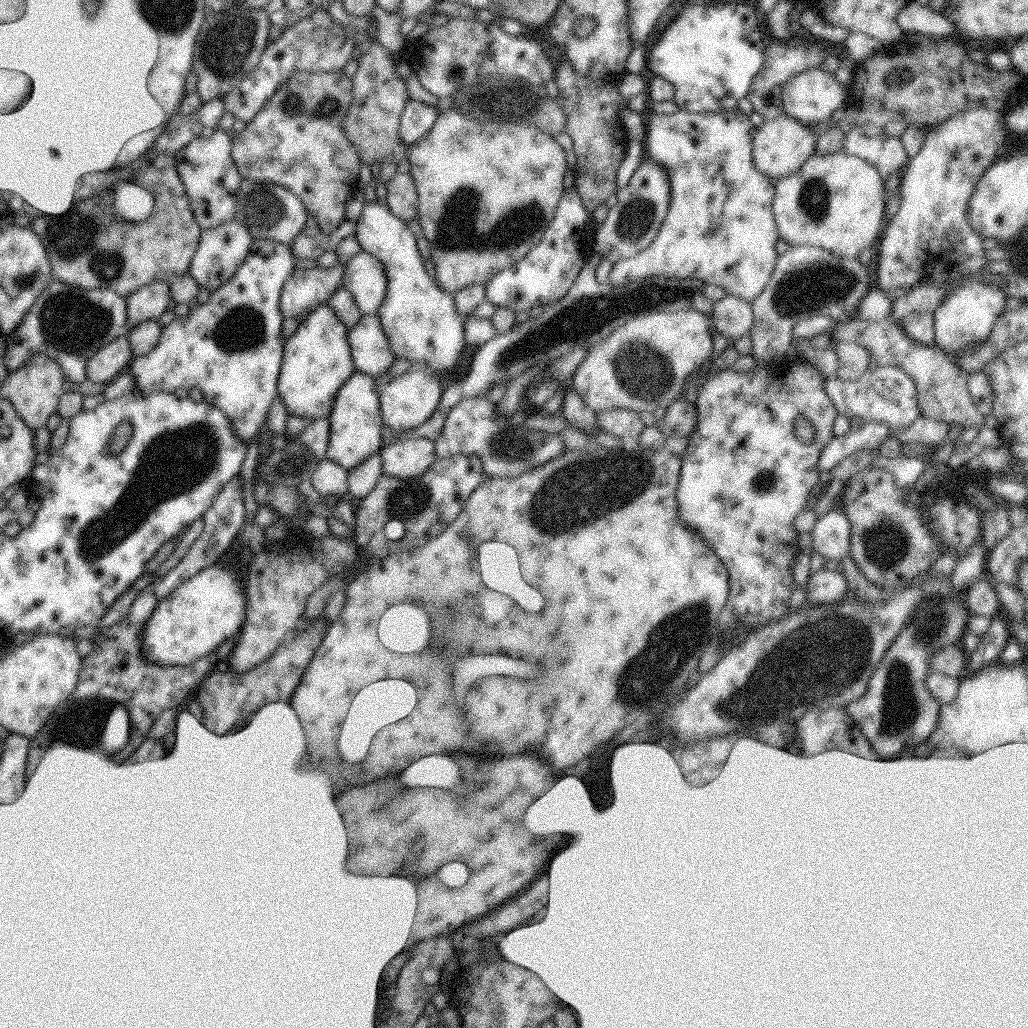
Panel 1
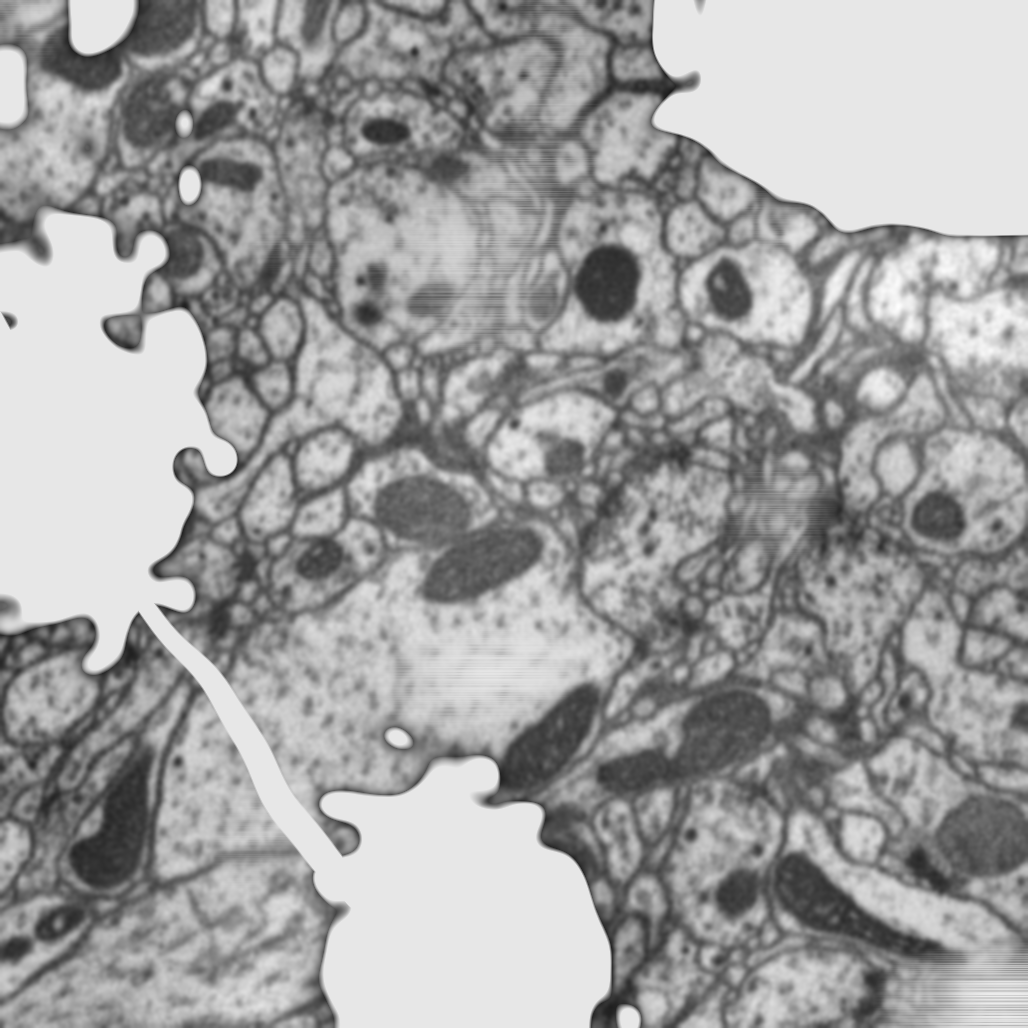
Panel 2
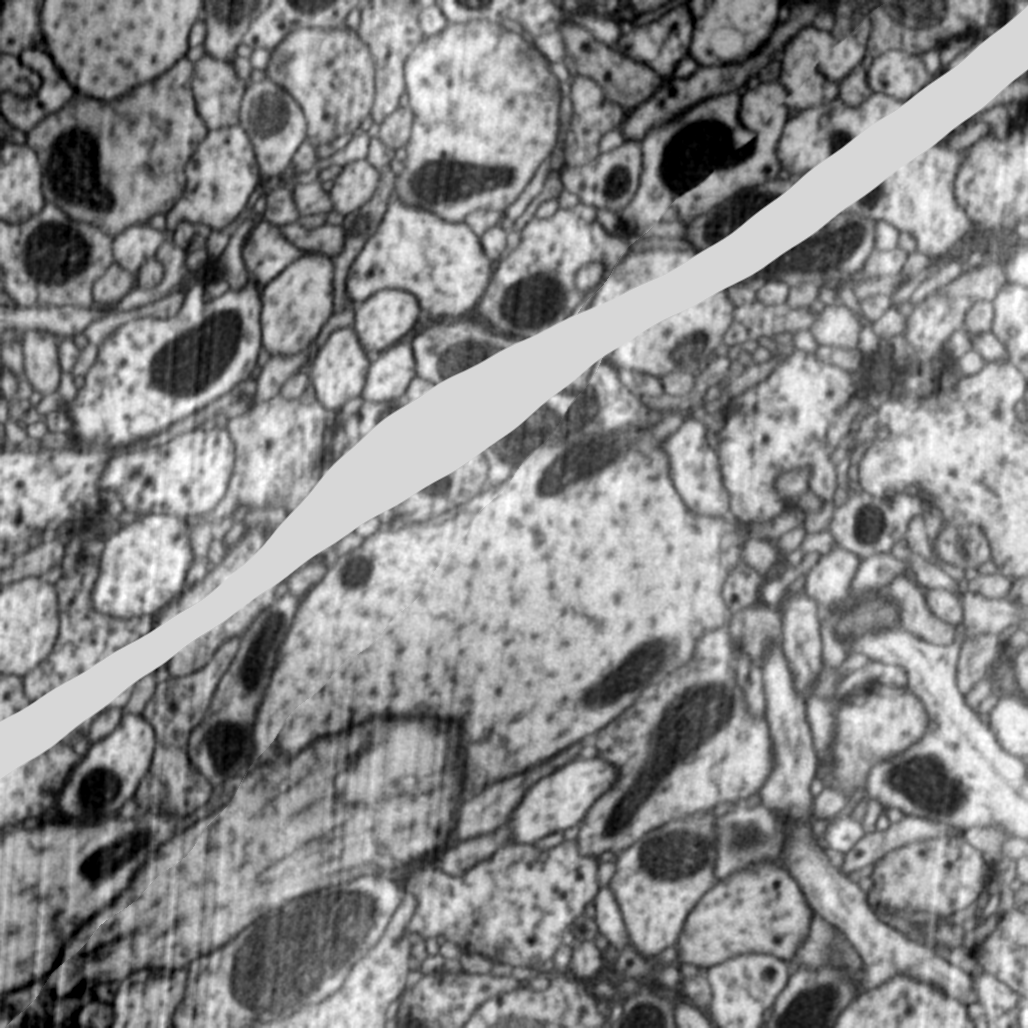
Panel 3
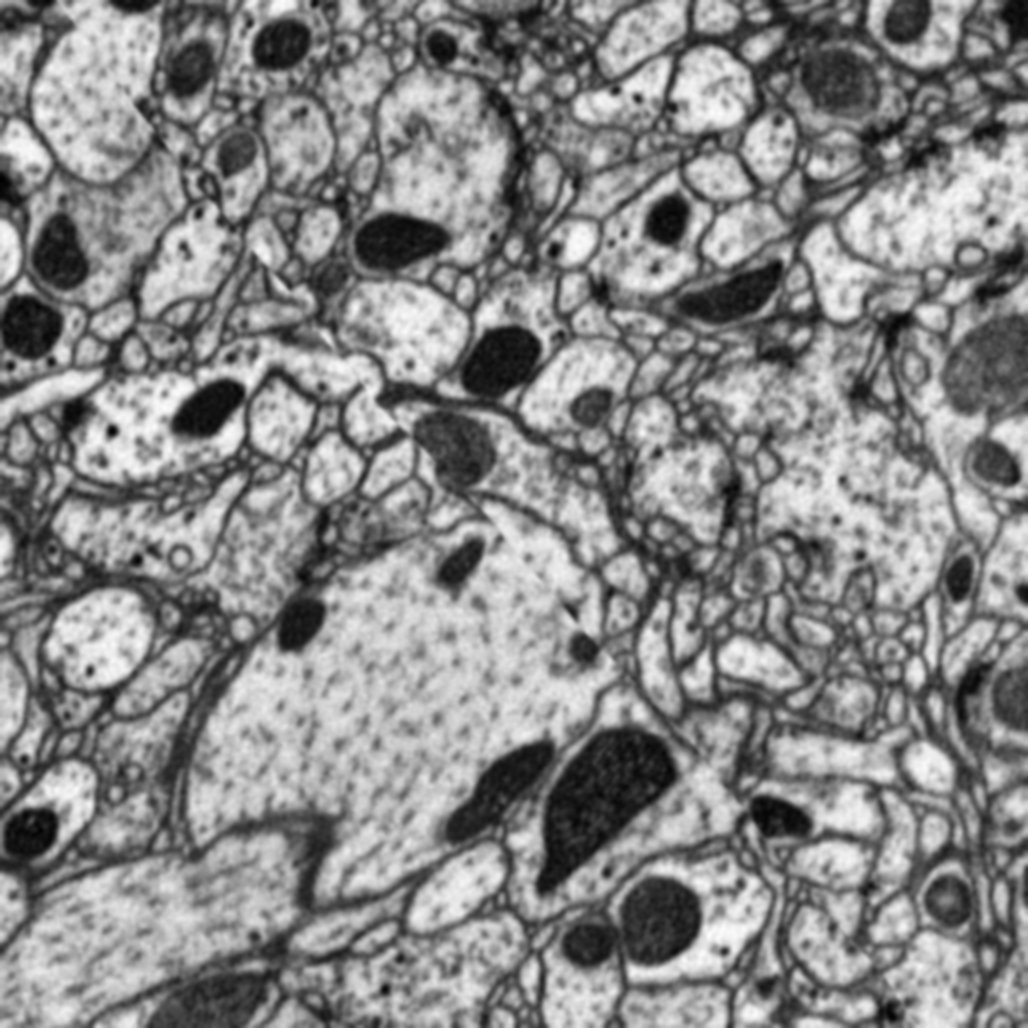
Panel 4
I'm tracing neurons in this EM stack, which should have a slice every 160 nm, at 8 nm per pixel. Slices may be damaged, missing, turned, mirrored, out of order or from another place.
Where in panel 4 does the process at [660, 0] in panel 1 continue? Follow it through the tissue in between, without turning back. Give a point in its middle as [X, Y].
[647, 30]

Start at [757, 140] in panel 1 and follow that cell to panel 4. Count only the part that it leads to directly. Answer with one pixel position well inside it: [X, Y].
[721, 176]

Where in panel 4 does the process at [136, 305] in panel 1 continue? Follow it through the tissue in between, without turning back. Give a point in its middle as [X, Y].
[113, 323]

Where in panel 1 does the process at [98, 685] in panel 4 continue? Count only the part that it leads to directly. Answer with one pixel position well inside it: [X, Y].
[191, 623]

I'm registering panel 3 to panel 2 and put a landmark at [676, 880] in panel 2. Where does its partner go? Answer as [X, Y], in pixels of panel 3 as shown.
[812, 767]

